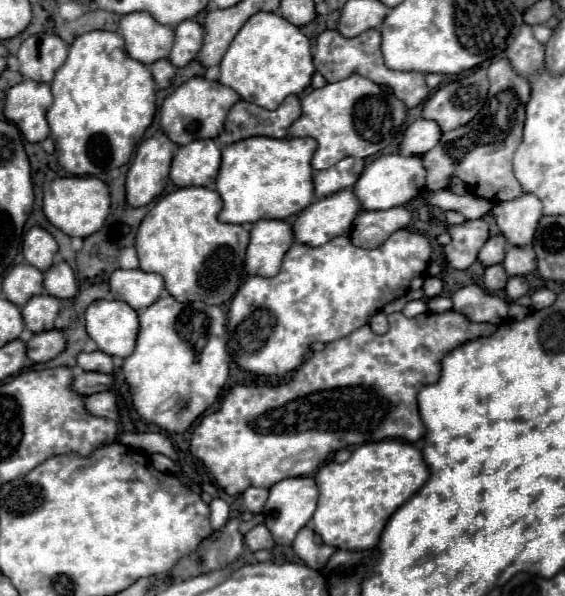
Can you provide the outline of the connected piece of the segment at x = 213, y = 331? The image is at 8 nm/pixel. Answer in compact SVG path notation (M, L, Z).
M172 296L158 298L152 306L138 312L140 316L140 332L136 340L136 350L124 360L122 374L130 384L130 394L136 412L148 424L154 424L166 432L186 432L188 426L210 408L220 390L228 380L228 352L226 352L226 314L220 306L210 306L204 302L188 302L182 304Z

